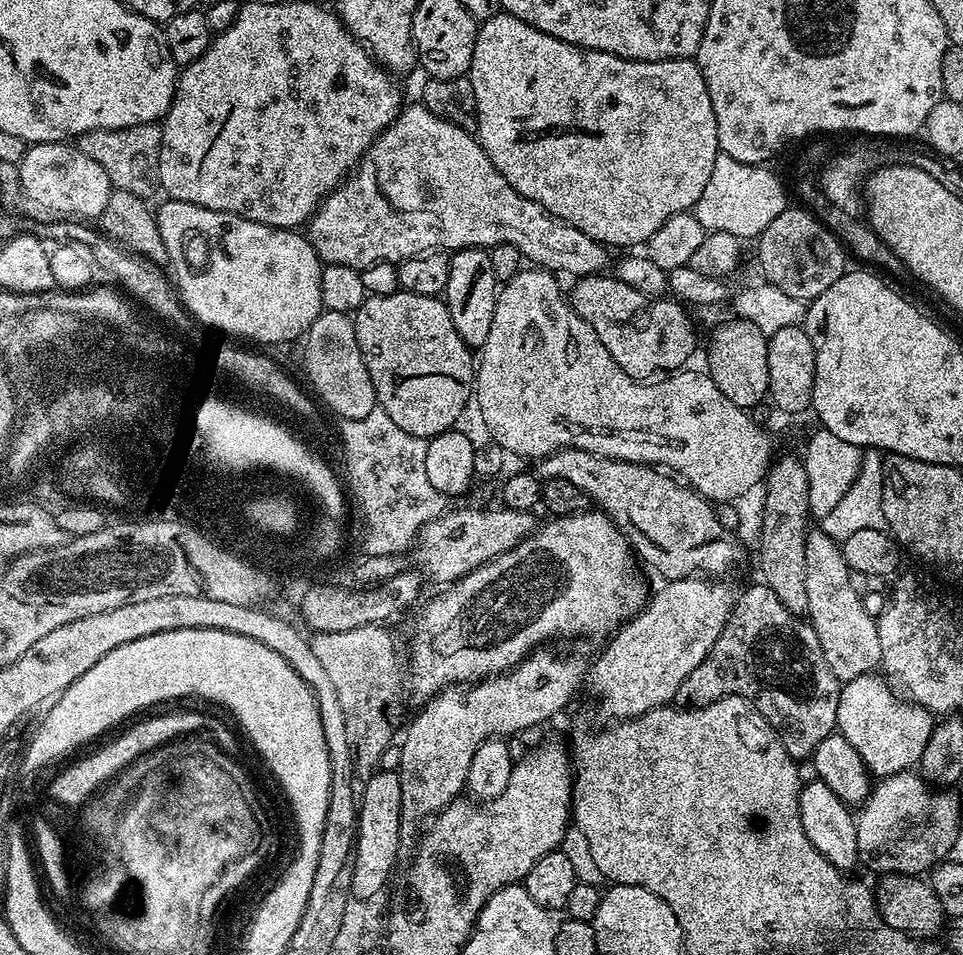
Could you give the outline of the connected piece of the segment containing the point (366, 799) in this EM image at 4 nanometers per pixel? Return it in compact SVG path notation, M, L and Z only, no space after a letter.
M377 770L368 780L363 781L362 791L358 796L358 823L354 829L356 846L354 859L351 862L351 895L355 899L365 902L371 901L371 896L376 896L388 884L392 876L392 867L396 864L396 855L400 852L400 811L402 810L402 782L399 771L382 772Z

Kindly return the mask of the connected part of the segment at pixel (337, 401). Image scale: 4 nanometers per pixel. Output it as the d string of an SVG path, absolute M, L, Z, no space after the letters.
M321 311L320 316L308 327L301 346L302 366L313 390L339 415L339 419L362 419L370 414L370 410L377 405L376 392L357 346L355 321L347 313Z

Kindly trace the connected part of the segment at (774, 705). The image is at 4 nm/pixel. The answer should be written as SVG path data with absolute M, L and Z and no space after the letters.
M757 582L753 588L739 593L732 608L732 617L726 622L722 634L718 634L716 647L708 653L702 667L687 676L678 686L675 703L680 706L699 706L705 703L703 688L712 694L724 694L729 689L737 695L746 697L757 712L766 717L769 724L780 735L781 742L792 755L792 759L801 762L809 759L818 750L822 738L833 735L837 731L836 715L840 701L842 681L830 670L830 662L826 662L826 654L822 654L822 646L818 642L818 634L812 629L811 623L801 622L786 610L778 600L774 590L763 582Z

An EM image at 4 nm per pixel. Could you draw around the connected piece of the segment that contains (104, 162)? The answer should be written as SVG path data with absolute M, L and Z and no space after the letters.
M156 122L135 124L129 128L95 128L81 133L78 147L82 154L94 158L94 162L98 162L102 170L106 170L106 178L110 178L113 189L121 188L135 196L147 197L157 179L160 129L161 125Z

